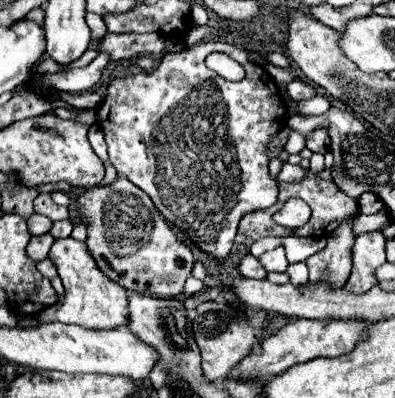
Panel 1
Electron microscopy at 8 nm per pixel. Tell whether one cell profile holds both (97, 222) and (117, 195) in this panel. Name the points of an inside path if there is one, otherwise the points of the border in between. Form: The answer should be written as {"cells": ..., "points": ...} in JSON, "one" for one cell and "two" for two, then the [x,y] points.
{"cells":"one","points":[[94,201]]}

